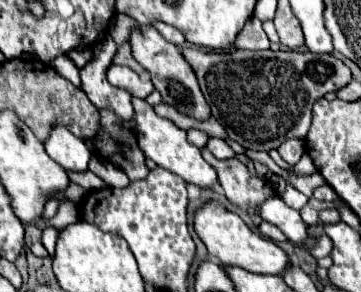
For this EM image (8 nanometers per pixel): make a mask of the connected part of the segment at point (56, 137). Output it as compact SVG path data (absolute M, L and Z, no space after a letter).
M56 124L52 126L48 138L44 140L46 154L56 160L62 168L84 172L88 170L88 162L92 158L92 150L86 146L86 142L78 136L74 136L68 128Z

